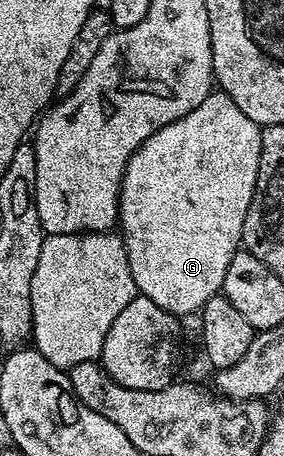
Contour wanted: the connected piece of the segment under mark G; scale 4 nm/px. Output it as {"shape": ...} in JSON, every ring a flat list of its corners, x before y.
{"shape":[[214,90,209,96,202,98,199,106,194,106,194,110,190,110,190,114,162,126,162,130,150,134,150,138,146,138,146,142,142,142,142,146,130,158,120,183,120,214,118,217,118,234,124,239,126,258,130,262,130,274,134,278,139,295,150,298,150,302,162,306,162,310,166,310,171,316,177,318,185,318,184,316,190,315,191,312,192,315,199,313,204,304,210,302,210,298,218,295,224,286,230,258,234,258,234,254,242,244,240,235,242,234,242,226,246,222,246,210,250,210,250,202,254,198,254,186,258,178,261,154,261,125,246,118,246,114,242,114,242,110,238,110,234,98,230,98,219,90]]}

